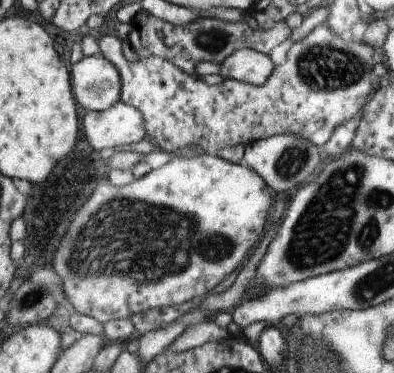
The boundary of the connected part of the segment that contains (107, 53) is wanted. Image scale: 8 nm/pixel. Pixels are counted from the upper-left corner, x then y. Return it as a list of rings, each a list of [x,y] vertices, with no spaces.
[[[316,25],[300,41],[292,43],[286,53],[286,61],[276,66],[262,85],[226,80],[218,85],[206,85],[201,77],[186,75],[170,61],[154,54],[137,61],[126,61],[122,56],[121,41],[114,35],[100,37],[97,41],[99,55],[104,57],[120,77],[119,102],[140,111],[146,123],[146,136],[152,139],[159,150],[178,153],[188,145],[200,147],[201,153],[216,155],[218,149],[234,146],[248,146],[258,139],[266,139],[278,133],[294,133],[310,141],[312,145],[324,145],[334,131],[352,119],[365,105],[365,102],[378,85],[372,73],[374,49],[366,43],[352,41],[348,37],[338,37],[328,31],[326,25]]]

